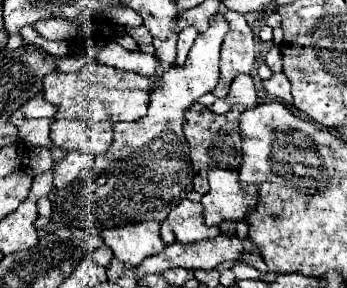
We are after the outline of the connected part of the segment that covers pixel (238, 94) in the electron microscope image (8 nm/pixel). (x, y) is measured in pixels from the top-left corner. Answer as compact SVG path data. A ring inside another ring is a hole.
M240 74L234 78L230 92L216 100L212 106L208 106L210 110L214 110L216 114L226 114L234 104L242 104L246 108L256 108L258 106L258 96L256 96L256 88L254 82L248 74Z

